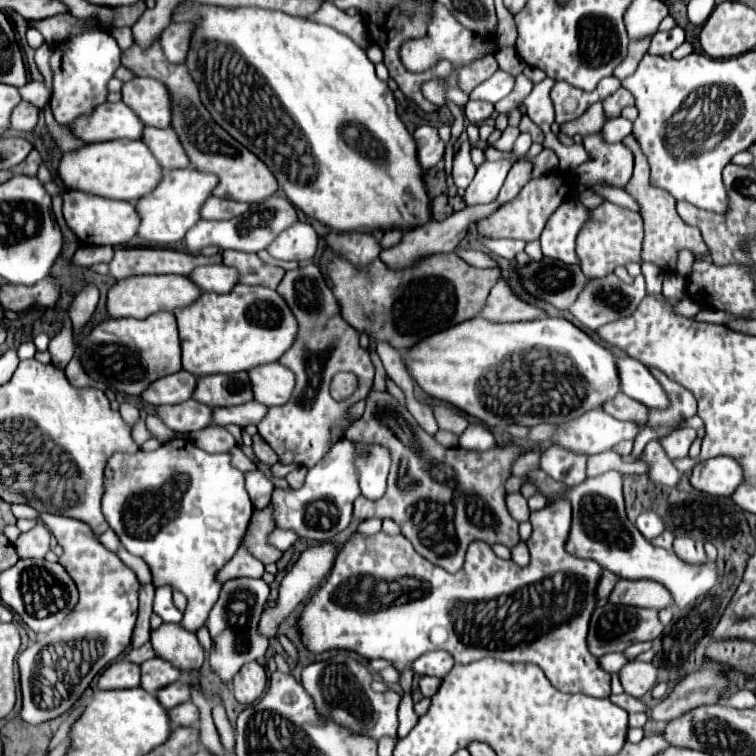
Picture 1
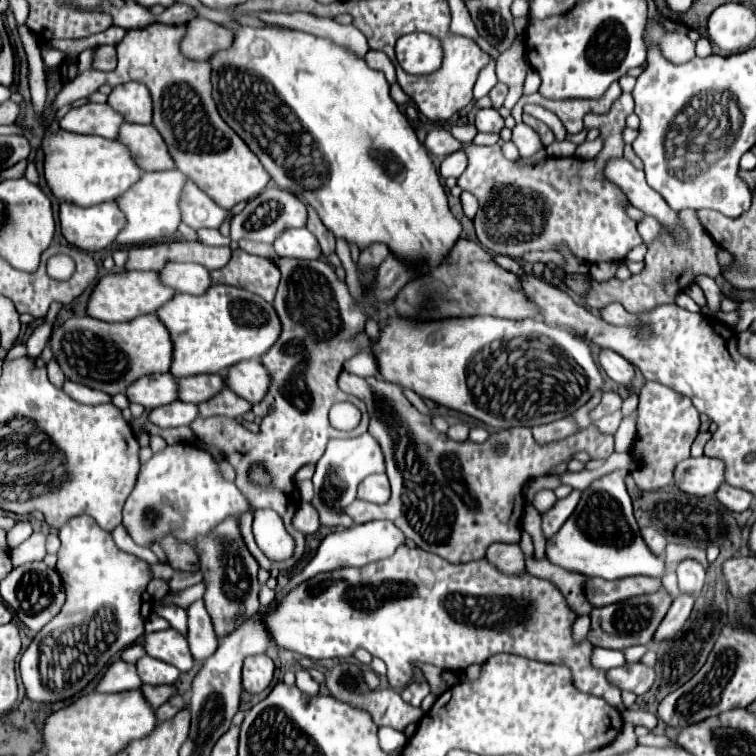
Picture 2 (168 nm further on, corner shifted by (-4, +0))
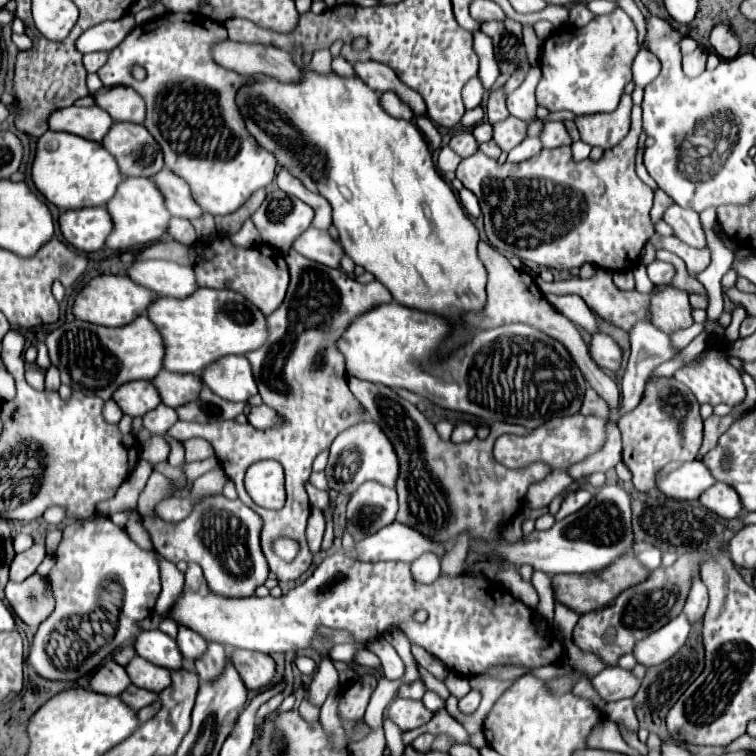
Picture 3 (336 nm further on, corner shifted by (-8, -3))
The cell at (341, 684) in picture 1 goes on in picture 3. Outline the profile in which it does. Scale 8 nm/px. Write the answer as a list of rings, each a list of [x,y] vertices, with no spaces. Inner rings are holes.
[[[396,698],[388,706],[388,716],[400,726],[400,730],[414,730],[418,726],[424,726],[430,722],[434,712],[430,712],[422,702],[418,700],[406,700],[406,698]]]

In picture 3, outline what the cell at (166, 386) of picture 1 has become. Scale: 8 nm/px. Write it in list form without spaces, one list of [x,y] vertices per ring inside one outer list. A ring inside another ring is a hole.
[[[146,380],[122,384],[112,394],[112,400],[120,406],[122,414],[128,414],[132,418],[144,416],[146,412],[150,412],[152,408],[156,408],[160,404],[160,396],[158,396],[156,388]]]

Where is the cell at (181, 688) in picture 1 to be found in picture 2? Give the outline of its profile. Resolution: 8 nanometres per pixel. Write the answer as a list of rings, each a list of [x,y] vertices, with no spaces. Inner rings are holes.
[[[142,685],[142,693],[144,697],[148,697],[148,703],[154,705],[154,709],[158,709],[162,703],[166,703],[176,693],[176,687],[174,685],[160,685],[160,687]]]

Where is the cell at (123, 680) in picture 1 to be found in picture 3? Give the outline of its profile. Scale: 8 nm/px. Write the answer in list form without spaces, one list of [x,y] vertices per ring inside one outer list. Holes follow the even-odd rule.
[[[110,658],[104,660],[104,664],[100,664],[100,668],[90,678],[92,690],[100,694],[108,694],[108,696],[120,696],[120,692],[124,692],[128,684],[130,680],[126,670]]]

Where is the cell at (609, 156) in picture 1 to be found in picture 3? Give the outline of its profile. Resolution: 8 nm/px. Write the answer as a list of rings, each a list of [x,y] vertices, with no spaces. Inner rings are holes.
[[[672,204],[664,214],[664,222],[668,222],[674,228],[676,236],[682,242],[686,242],[694,248],[706,248],[706,238],[704,238],[700,218],[696,212],[680,208],[678,204]]]

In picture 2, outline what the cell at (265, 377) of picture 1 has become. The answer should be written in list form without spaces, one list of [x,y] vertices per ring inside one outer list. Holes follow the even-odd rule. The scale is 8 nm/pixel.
[[[242,361],[242,365],[234,365],[226,377],[228,387],[246,401],[252,401],[252,405],[266,397],[272,383],[268,369],[264,369],[260,361]]]

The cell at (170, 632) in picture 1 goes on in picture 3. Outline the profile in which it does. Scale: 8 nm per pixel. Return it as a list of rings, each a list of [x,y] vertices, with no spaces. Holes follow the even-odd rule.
[[[148,630],[140,632],[134,642],[134,650],[144,660],[158,664],[168,670],[180,670],[184,658],[180,656],[180,650],[176,646],[176,640],[166,636],[160,630]]]

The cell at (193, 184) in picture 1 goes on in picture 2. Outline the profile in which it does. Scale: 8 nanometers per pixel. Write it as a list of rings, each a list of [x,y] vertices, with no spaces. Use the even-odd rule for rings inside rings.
[[[178,169],[170,171],[156,171],[156,173],[144,173],[144,177],[124,193],[124,197],[118,197],[116,203],[120,203],[120,209],[128,217],[128,225],[124,227],[124,233],[116,239],[118,245],[146,245],[156,241],[166,241],[168,237],[174,237],[178,231],[178,225],[182,223],[180,213],[180,201],[182,191],[186,187],[188,177],[180,173]]]

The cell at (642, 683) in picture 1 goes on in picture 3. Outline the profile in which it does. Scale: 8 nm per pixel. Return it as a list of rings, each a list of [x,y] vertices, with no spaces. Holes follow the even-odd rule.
[[[618,666],[604,668],[590,682],[592,682],[592,688],[606,702],[632,698],[636,694],[636,688],[640,688],[640,678],[634,678],[630,674],[630,670],[624,670],[624,668],[618,668]]]

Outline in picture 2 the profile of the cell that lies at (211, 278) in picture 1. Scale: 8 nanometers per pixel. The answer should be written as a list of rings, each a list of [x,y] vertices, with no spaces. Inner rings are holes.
[[[176,263],[168,265],[168,269],[160,271],[160,277],[172,285],[178,293],[190,293],[190,295],[204,295],[212,287],[210,271],[204,265],[196,263]]]

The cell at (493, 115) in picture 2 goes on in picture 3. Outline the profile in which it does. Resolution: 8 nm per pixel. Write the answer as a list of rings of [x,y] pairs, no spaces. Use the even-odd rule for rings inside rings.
[[[510,116],[504,122],[494,124],[494,142],[502,148],[502,152],[510,152],[514,146],[518,146],[526,138],[528,124],[524,120],[518,120]]]

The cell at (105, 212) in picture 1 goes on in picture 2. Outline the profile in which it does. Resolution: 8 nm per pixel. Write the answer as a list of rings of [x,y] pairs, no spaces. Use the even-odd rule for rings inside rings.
[[[106,201],[92,207],[80,207],[76,203],[60,203],[60,227],[66,241],[82,251],[100,251],[114,243],[118,233],[126,227],[126,215],[120,211],[116,201]]]

